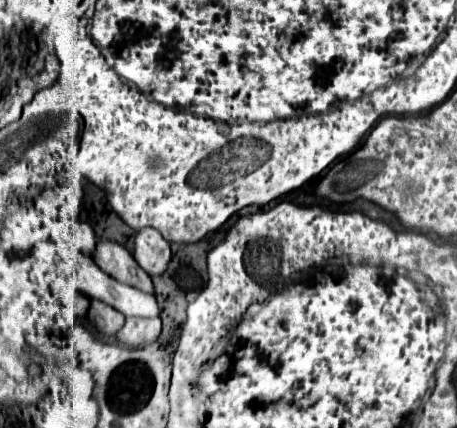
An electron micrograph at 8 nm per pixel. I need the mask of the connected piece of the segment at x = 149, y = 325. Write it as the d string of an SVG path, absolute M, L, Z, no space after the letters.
M126 319L126 325L118 331L116 339L130 347L142 347L158 341L162 331L160 319Z

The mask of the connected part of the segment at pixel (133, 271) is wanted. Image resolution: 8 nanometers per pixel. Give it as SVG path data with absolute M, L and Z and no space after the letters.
M100 241L96 245L94 251L94 261L112 275L112 279L116 277L122 283L128 283L130 287L138 287L150 295L154 295L154 283L148 277L148 273L144 273L144 269L140 269L140 265L136 265L134 257L118 243L112 241Z

